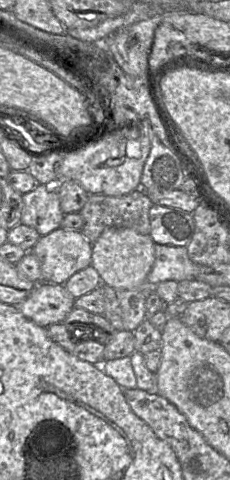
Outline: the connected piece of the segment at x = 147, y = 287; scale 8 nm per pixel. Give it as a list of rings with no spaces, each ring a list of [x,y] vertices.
[[[108,227],[98,239],[92,243],[92,263],[91,265],[100,275],[102,284],[106,284],[115,290],[135,290],[152,292],[152,286],[147,282],[147,276],[150,273],[155,262],[155,242],[150,235],[142,235],[129,228]]]

